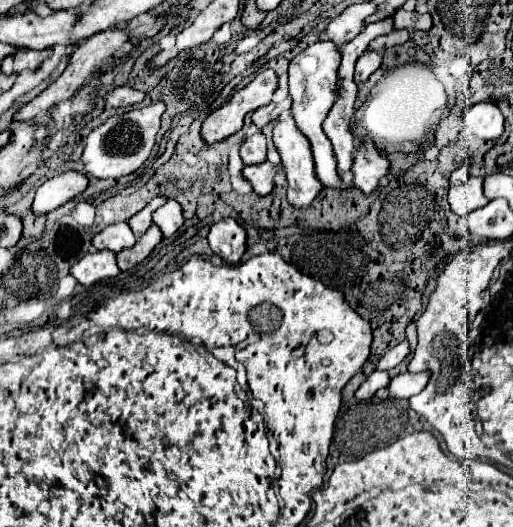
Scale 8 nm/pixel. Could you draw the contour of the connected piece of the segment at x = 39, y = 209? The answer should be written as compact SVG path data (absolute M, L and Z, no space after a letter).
M66 171L58 177L52 177L44 185L38 187L36 199L32 203L34 215L48 215L80 195L88 185L88 177L78 171Z

